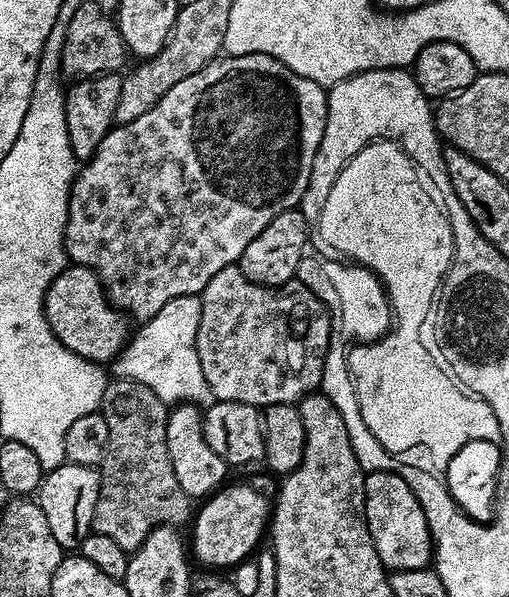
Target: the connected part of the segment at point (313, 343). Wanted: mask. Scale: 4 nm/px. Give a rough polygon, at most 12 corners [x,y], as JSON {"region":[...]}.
{"region":[[238,264],[201,294],[215,401],[294,405],[323,383],[330,315]]}

